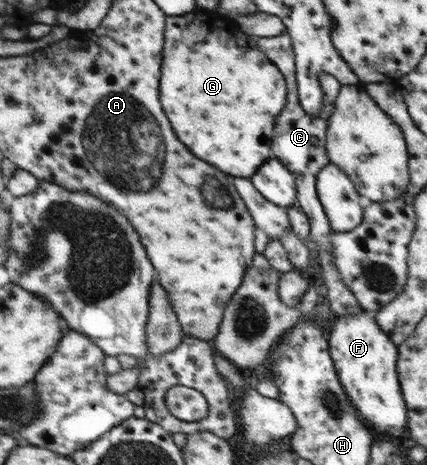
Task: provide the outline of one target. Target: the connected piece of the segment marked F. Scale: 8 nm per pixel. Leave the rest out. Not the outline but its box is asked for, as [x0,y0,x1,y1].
[329,310,408,439]

